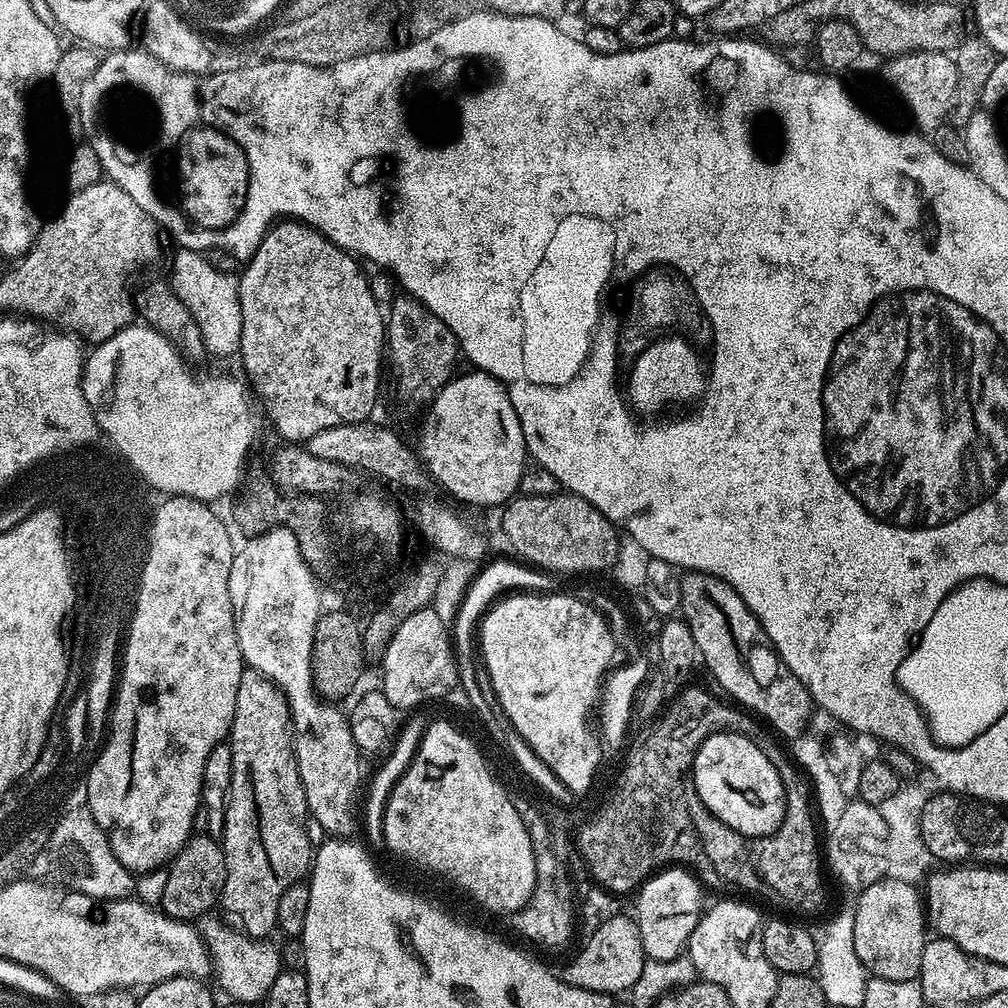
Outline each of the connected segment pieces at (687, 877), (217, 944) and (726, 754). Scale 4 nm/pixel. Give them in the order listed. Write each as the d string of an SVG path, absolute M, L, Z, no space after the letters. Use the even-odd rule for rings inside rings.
M668 866L648 877L638 889L634 919L642 934L644 955L649 961L674 960L685 951L688 936L702 915L702 885L691 871Z
M216 914L201 917L196 929L208 948L214 978L221 988L238 1002L261 1003L284 966L279 947L276 944L274 946L269 939L252 937L237 927L232 928L216 917Z
M720 731L708 736L696 751L690 769L691 787L702 798L704 807L714 813L726 826L744 836L768 836L779 830L784 820L784 788L776 765L755 745L751 737L732 731Z

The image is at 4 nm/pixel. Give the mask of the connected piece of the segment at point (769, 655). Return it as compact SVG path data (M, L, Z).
M709 572L687 573L680 580L680 606L682 619L690 626L694 634L699 659L712 671L712 676L733 696L737 705L743 706L749 713L755 714L761 721L773 724L782 735L793 738L804 733L814 712L814 701L808 695L806 686L780 661L780 655L768 643L768 635L756 620L751 610L742 602L742 598L724 580L711 576Z

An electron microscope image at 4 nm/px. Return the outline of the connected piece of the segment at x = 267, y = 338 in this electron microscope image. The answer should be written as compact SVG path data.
M288 218L283 222L273 223L271 227L269 227L268 231L264 233L264 237L258 246L258 250L243 265L244 273L239 273L238 283L240 286L240 309L242 310L242 338L240 339L240 351L238 353L238 360L241 360L241 362L244 363L245 374L248 375L254 383L256 383L256 392L261 396L262 399L264 399L264 408L266 411L268 411L268 416L270 419L272 419L272 424L274 427L276 427L277 434L281 436L281 441L296 442L296 416L298 416L298 414L308 414L308 412L306 412L306 406L308 406L308 410L310 410L310 414L312 414L312 370L338 370L338 368L352 368L352 370L372 370L372 378L374 378L374 370L382 370L382 360L380 360L380 355L385 355L386 352L386 316L383 311L380 313L380 308L378 305L376 305L376 296L374 293L372 293L372 288L370 285L368 285L368 280L366 277L364 277L364 272L362 269L360 269L359 263L361 264L361 261L357 259L353 253L343 248L339 248L339 246L334 242L327 240L319 230L295 218Z

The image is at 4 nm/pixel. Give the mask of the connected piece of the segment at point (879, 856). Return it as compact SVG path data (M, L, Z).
M849 801L841 814L835 817L833 828L824 842L827 867L853 894L864 892L867 886L883 879L888 870L888 835L877 805Z

